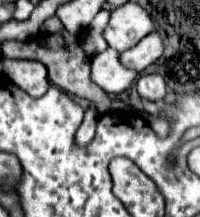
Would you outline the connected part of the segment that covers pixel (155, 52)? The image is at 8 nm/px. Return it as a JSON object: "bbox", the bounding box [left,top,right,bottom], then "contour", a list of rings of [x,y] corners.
{"bbox":[119,32,163,72],"contour":[[[151,32],[137,46],[121,52],[119,60],[125,68],[135,70],[135,72],[143,72],[147,66],[151,66],[161,56],[161,50],[163,50],[161,36],[157,32]]]}

